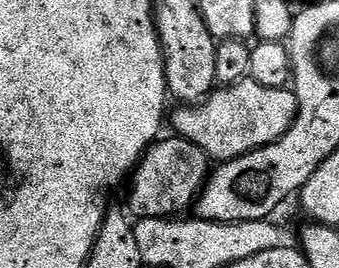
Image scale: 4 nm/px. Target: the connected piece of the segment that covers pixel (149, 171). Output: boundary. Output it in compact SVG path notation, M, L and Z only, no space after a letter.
M177 135L169 136L163 136L146 150L129 178L131 209L129 212L135 218L173 218L175 215L185 214L182 212L186 208L187 212L197 202L198 194L202 192L210 178L212 162L206 152L196 147L196 143L186 141Z

